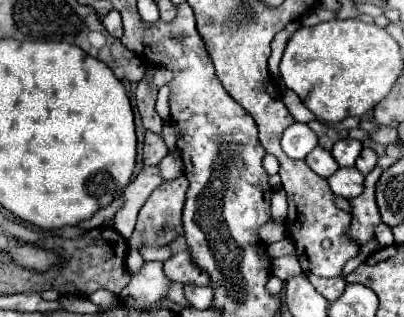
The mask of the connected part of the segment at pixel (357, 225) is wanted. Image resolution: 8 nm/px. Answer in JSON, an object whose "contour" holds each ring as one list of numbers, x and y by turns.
{"contour":[[377,166,375,170,371,170,365,176,365,190,361,196,351,200,353,212,351,212,351,228,349,228,349,236,353,236,353,240,357,244,365,244,369,238,375,236,375,226,381,222,379,216,379,208,375,202,375,184,381,176,381,168]]}

